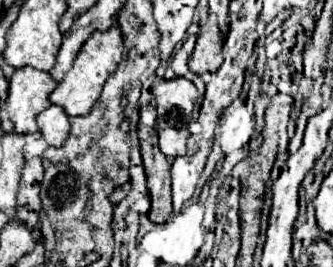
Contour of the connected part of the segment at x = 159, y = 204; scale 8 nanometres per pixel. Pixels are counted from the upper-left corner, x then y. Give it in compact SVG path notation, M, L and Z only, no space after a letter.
M151 104L141 106L139 144L141 144L141 154L143 154L145 174L147 174L147 186L149 186L149 196L151 196L149 220L163 224L171 218L171 212L173 212L171 174L169 174L171 164L157 146L155 118L157 118L157 110Z

